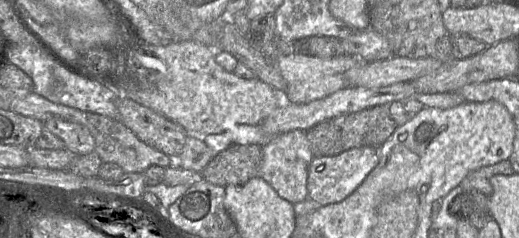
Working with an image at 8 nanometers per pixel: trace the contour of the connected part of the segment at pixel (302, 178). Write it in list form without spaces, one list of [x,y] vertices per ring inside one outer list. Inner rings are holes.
[[[297,129],[276,135],[262,147],[262,150],[263,156],[258,176],[270,184],[281,198],[292,204],[307,199],[309,197],[307,189],[308,169],[314,157],[306,131]]]

